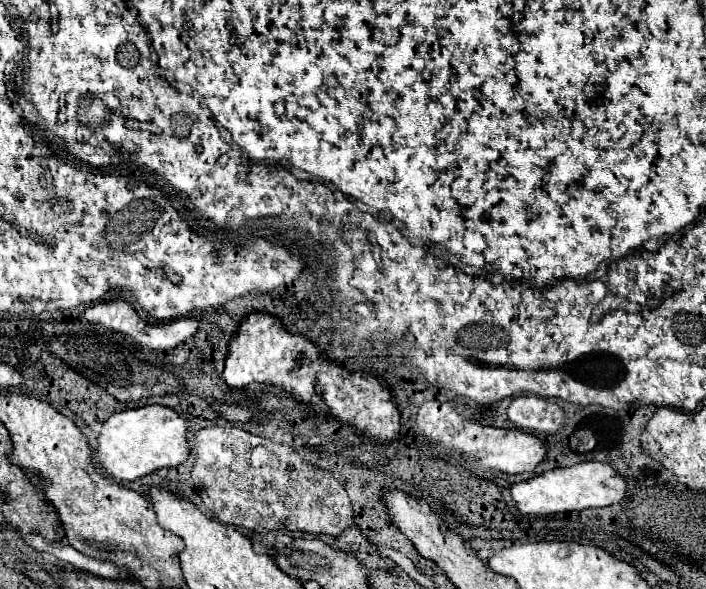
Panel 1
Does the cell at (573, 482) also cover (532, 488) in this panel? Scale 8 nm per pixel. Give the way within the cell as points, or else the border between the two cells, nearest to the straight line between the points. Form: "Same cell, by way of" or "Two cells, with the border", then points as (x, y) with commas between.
Same cell, by way of (553, 487)

